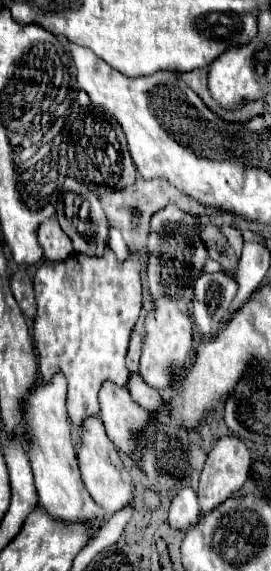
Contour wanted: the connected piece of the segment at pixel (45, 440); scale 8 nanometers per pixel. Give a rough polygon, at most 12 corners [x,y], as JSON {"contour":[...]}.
{"contour":[[62,374],[26,402],[40,506],[60,522],[106,522],[76,460]]}

